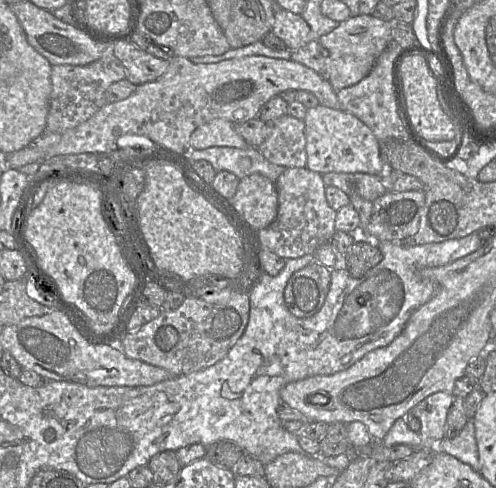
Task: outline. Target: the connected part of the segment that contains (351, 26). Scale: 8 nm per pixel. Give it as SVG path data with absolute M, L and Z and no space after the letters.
M360 14L339 22L333 31L319 38L319 43L328 52L328 80L336 92L358 83L370 73L377 58L393 39L393 23L376 18L371 14Z

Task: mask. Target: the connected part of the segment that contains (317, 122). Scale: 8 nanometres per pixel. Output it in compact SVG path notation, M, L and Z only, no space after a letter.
M317 105L308 108L304 118L306 137L306 167L319 174L365 173L374 176L386 171L381 158L380 142L372 131L354 115L339 109Z

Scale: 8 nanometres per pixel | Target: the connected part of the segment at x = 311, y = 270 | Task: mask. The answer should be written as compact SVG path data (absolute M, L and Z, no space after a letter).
M317 261L296 271L284 289L284 301L298 318L315 315L323 306L330 288L331 269Z

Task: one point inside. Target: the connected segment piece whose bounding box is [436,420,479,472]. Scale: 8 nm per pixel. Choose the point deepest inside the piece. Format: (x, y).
(463, 447)

